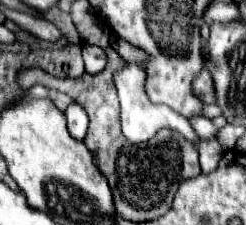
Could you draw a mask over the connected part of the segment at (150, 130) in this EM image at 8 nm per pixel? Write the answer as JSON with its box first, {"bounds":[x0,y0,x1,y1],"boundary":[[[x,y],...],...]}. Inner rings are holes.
{"bounds":[115,64,199,144],"boundary":[[[125,64],[125,68],[115,74],[115,86],[117,86],[117,92],[119,92],[119,102],[121,102],[121,126],[123,126],[125,138],[129,142],[141,144],[141,142],[151,140],[159,128],[171,128],[171,130],[179,132],[191,144],[197,144],[199,136],[195,134],[195,130],[191,128],[191,124],[185,116],[173,112],[171,108],[167,108],[163,104],[153,104],[149,100],[149,96],[145,92],[145,80],[147,80],[147,74],[137,64]]]}

